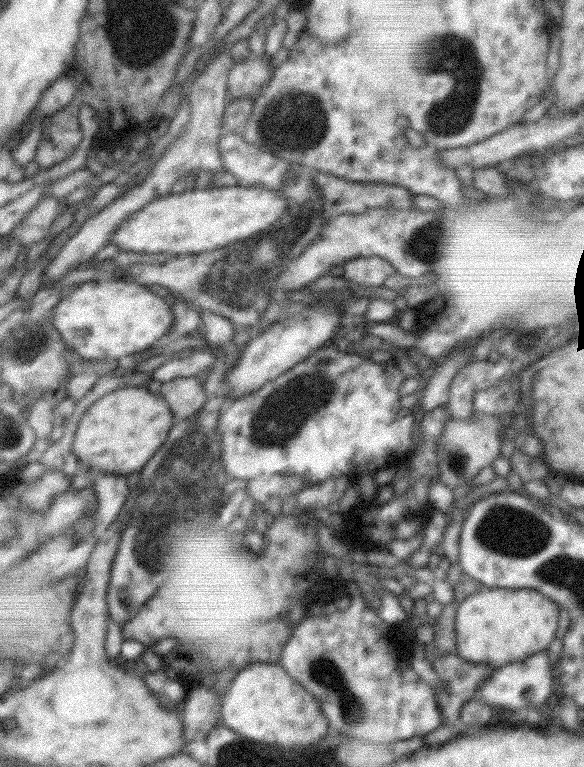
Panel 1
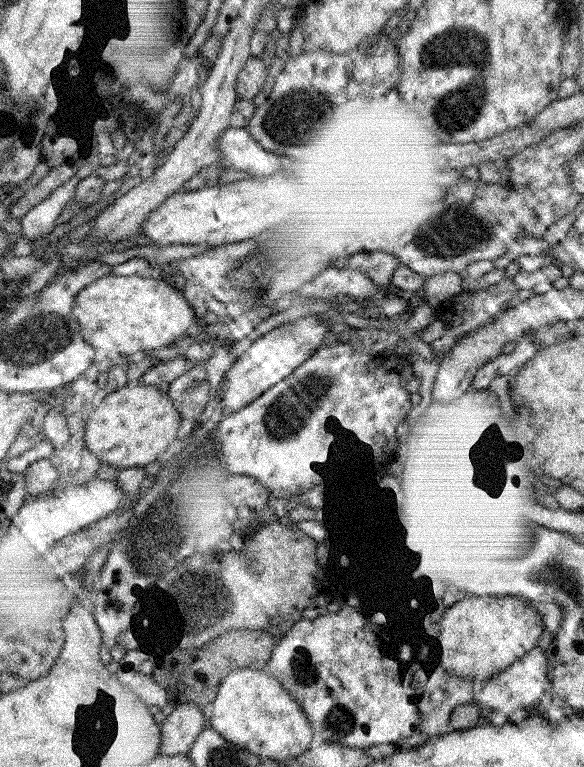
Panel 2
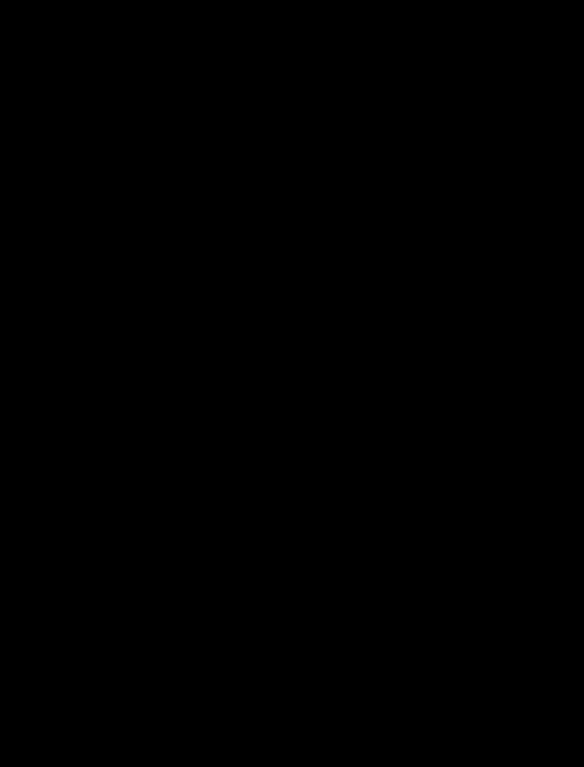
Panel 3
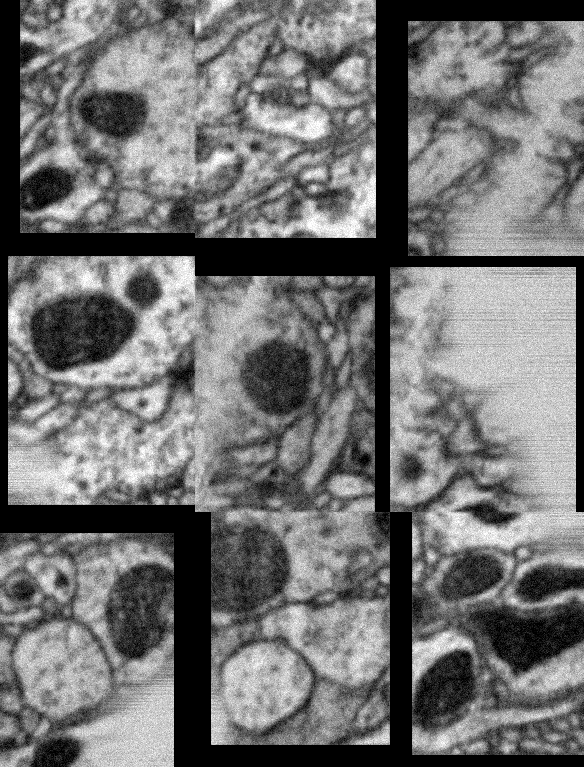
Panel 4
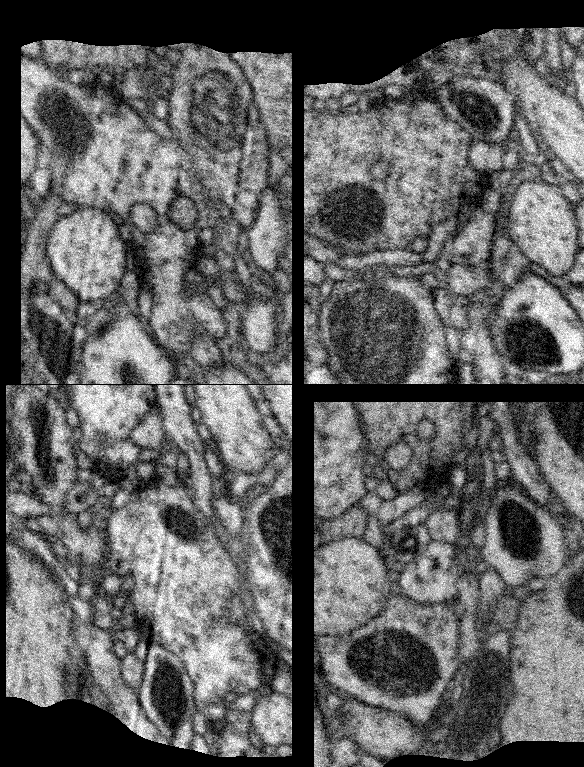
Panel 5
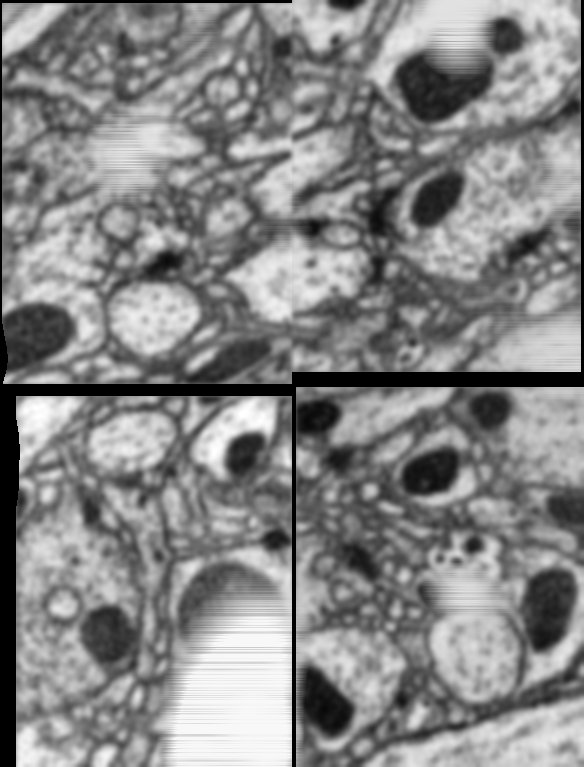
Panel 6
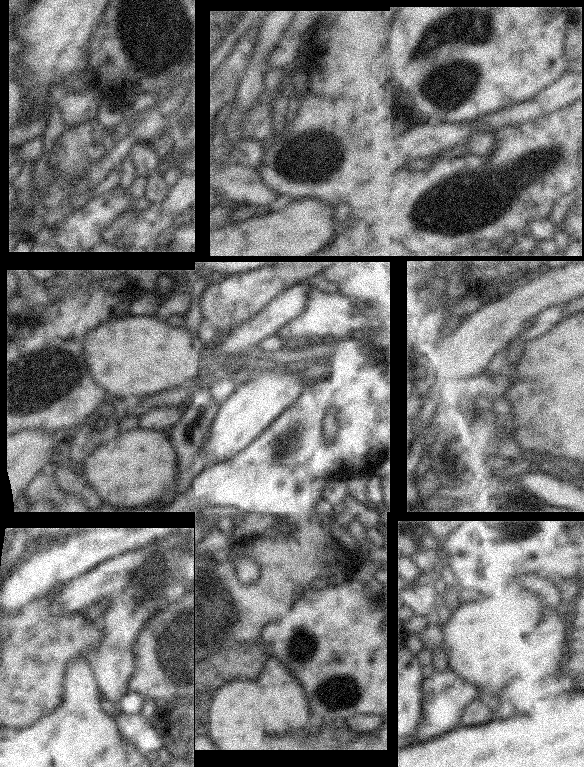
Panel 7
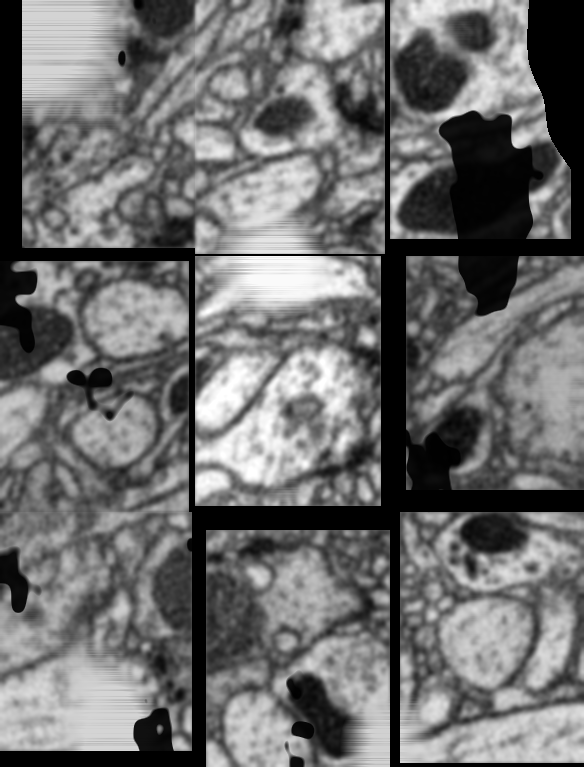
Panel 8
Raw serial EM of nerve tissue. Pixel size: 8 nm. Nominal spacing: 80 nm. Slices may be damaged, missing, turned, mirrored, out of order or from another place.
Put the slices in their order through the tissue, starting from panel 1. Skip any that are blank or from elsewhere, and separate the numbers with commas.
1, 2, 7, 8, 6, 5, 4

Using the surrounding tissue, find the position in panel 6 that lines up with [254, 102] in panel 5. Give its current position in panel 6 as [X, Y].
[9, 146]

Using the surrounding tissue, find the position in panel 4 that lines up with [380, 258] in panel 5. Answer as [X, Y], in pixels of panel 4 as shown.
[323, 349]

